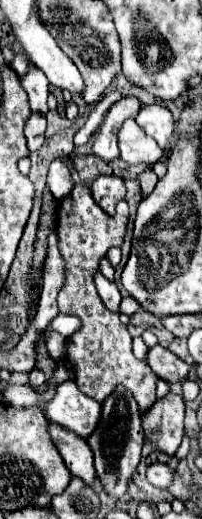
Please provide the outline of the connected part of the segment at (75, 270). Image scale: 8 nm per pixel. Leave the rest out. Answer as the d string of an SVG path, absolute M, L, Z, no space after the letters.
M84 184L74 186L74 190L60 200L56 230L58 248L66 260L66 284L58 294L58 308L64 314L74 314L82 318L82 330L70 336L66 344L66 360L74 366L78 388L86 396L104 402L104 398L108 398L112 390L122 384L132 390L140 412L144 412L154 404L156 382L160 378L150 370L144 360L138 360L132 354L132 336L128 334L126 326L120 324L118 312L112 312L104 306L94 286L94 272L98 270L100 258L112 246L122 246L128 222L129 206L126 200L118 202L114 216L106 216Z

